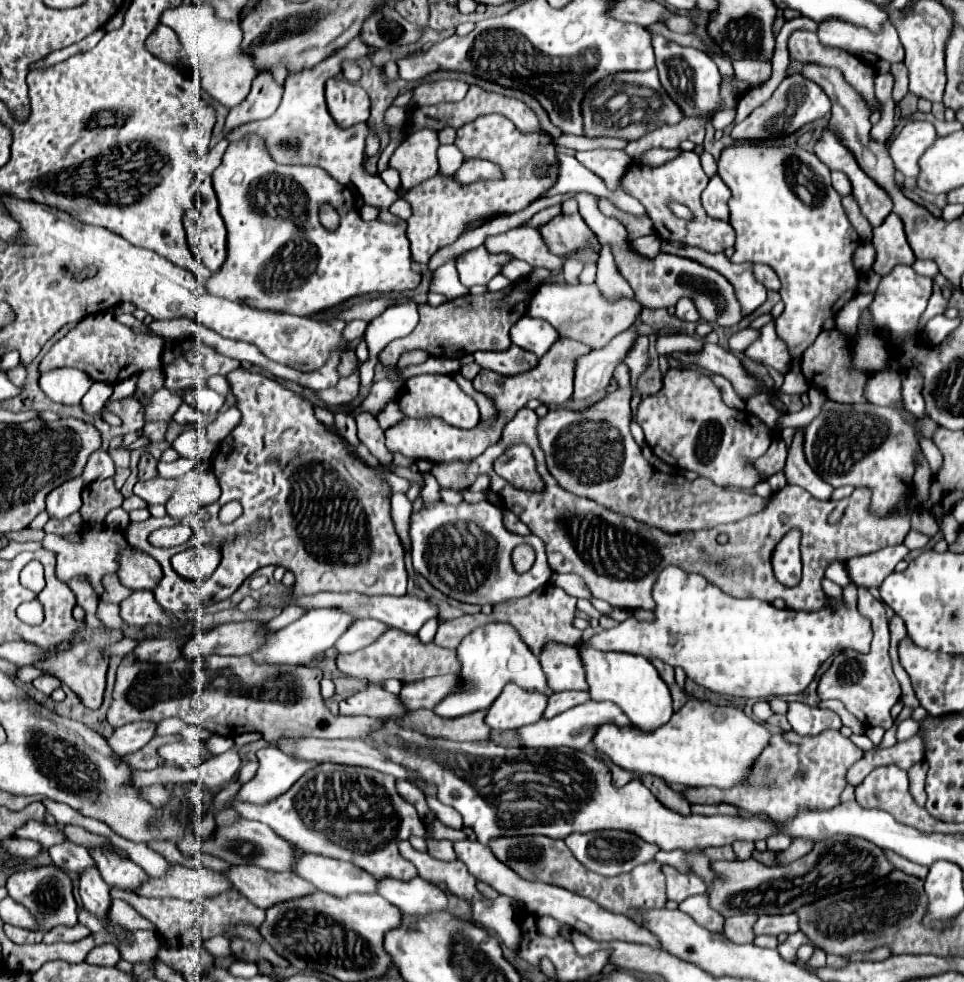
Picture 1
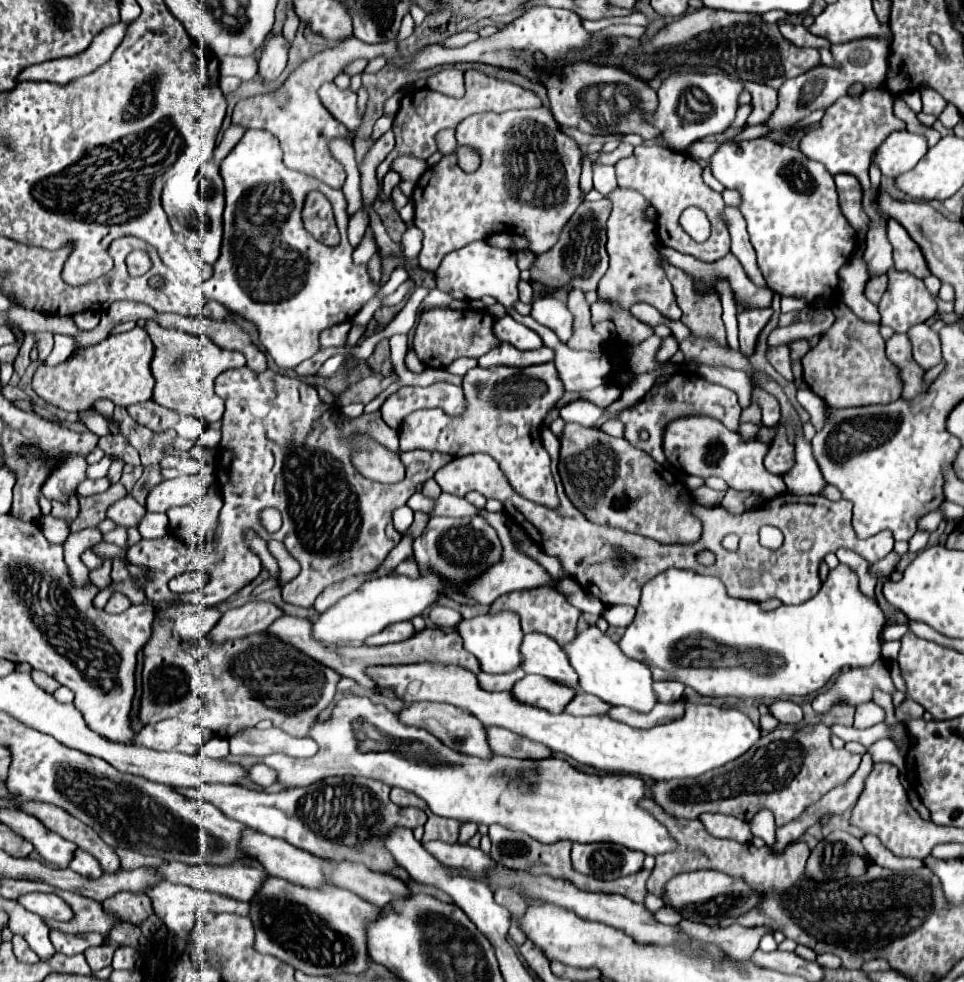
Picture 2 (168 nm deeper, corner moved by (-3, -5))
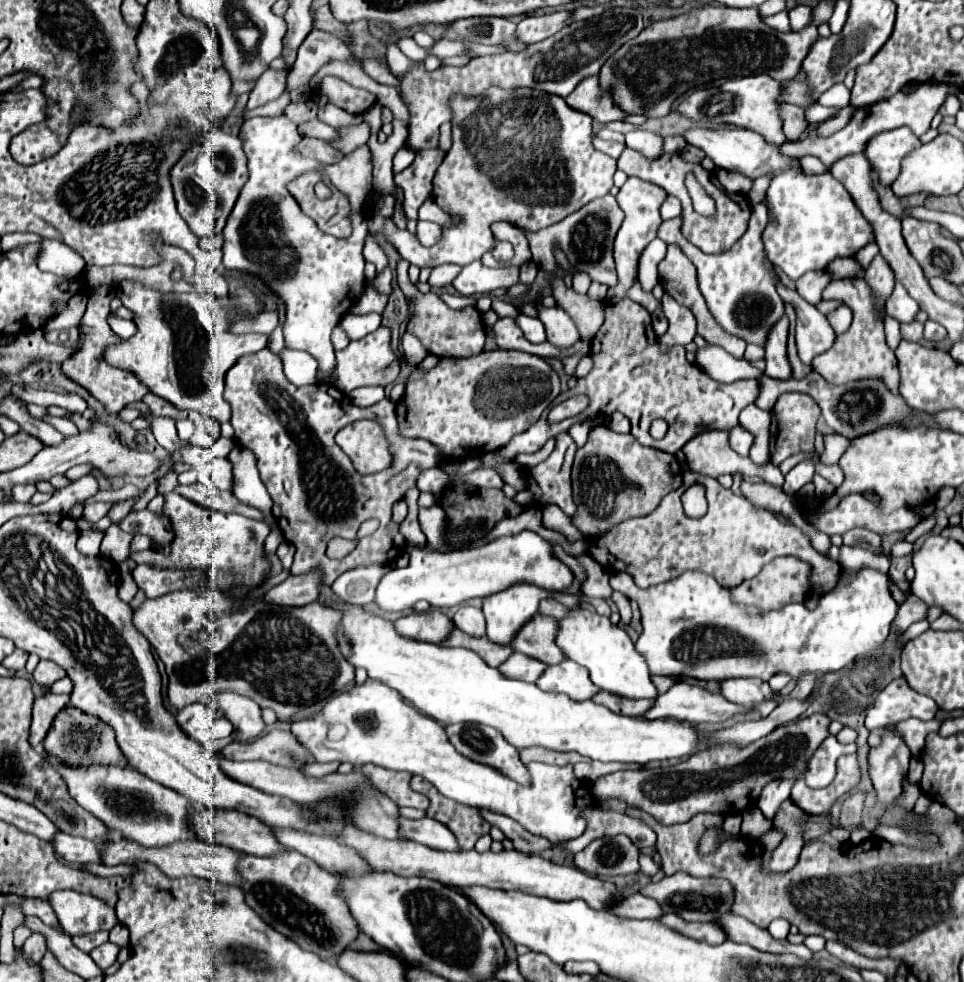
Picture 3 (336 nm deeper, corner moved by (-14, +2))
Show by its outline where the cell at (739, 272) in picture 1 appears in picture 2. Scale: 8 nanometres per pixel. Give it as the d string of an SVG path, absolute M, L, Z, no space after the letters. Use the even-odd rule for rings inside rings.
M738 308L738 324L740 324L740 350L744 354L752 354L756 336L770 320L772 308Z

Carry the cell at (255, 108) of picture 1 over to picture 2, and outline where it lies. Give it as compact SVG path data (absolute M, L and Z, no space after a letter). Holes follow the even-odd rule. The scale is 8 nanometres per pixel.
M284 36L272 38L264 46L262 58L258 62L258 76L264 80L264 84L272 84L282 76L286 60L288 60L288 42L284 40Z

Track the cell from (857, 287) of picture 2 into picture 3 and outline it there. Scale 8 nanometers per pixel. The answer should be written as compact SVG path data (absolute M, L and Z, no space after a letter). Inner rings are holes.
M845 257L845 259L835 259L835 263L831 263L831 267L827 267L827 273L833 279L845 279L845 277L863 277L865 271L859 267L859 263L853 257Z

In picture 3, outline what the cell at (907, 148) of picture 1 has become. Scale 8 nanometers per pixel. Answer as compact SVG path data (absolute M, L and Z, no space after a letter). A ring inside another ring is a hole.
M899 127L871 137L863 155L877 173L879 183L891 185L899 175L901 159L917 147L921 147L921 141L913 135L913 131L909 127Z

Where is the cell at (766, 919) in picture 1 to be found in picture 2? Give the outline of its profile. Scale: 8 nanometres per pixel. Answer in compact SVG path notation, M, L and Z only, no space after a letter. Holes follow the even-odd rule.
M682 920L678 924L688 936L692 936L700 944L716 944L720 950L724 950L728 956L736 960L750 960L752 950L758 950L758 942L764 934L774 934L768 926L756 926L756 928L744 928L738 924L732 924L728 928L710 928L706 924Z

